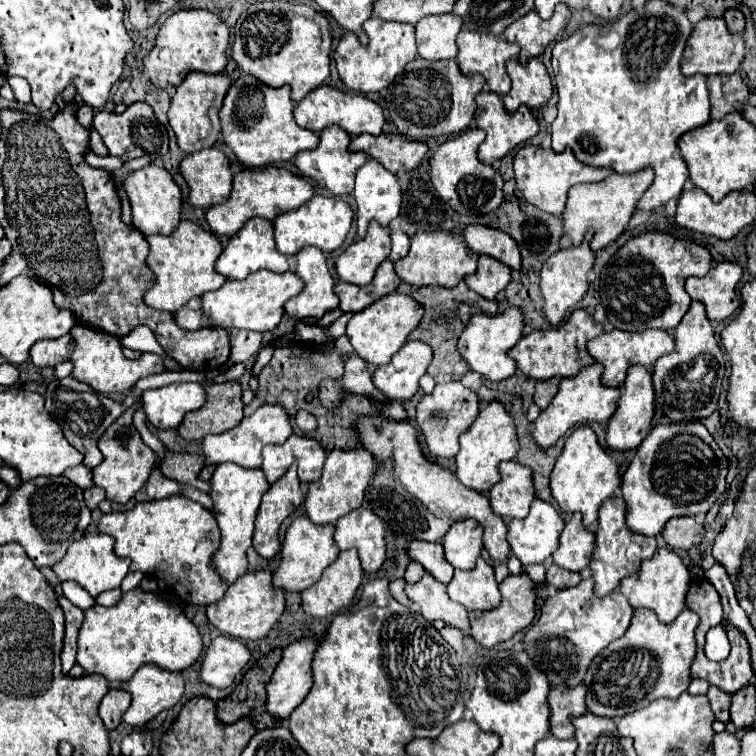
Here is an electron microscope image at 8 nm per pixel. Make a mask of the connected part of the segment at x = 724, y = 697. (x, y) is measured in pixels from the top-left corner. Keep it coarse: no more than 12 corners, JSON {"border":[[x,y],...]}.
{"border":[[710,686],[710,700],[716,720],[730,720],[730,694]]}

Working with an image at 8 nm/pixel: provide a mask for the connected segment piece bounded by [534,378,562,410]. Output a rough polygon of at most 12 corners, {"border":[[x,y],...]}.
{"border":[[562,378],[536,382],[534,402],[550,404]]}

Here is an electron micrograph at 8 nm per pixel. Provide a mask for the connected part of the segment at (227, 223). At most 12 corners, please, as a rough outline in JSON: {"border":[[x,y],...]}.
{"border":[[284,168],[242,170],[206,212],[218,236],[250,218],[274,220],[314,196]]}

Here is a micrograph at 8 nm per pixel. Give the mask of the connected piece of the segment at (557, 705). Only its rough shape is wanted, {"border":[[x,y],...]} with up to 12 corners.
{"border":[[552,688],[550,734],[574,736],[572,716],[582,716],[586,688]]}

